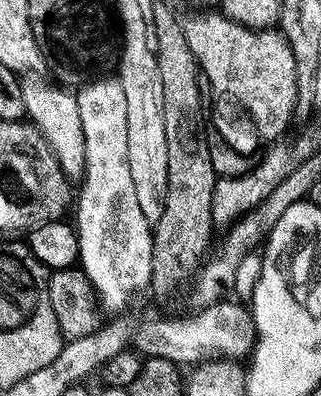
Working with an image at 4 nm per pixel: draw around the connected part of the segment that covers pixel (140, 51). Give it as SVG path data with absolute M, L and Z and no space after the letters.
M122 21L117 25L118 32L121 34L121 48L117 53L117 76L121 83L121 91L125 91L125 120L129 127L129 171L133 174L133 188L137 191L137 203L141 206L141 211L149 215L157 215L165 211L165 195L167 194L167 180L169 179L169 155L167 154L167 144L165 143L165 111L163 110L163 100L161 99L161 74L157 72L157 59L152 42L149 40L149 29L147 33L147 21Z

